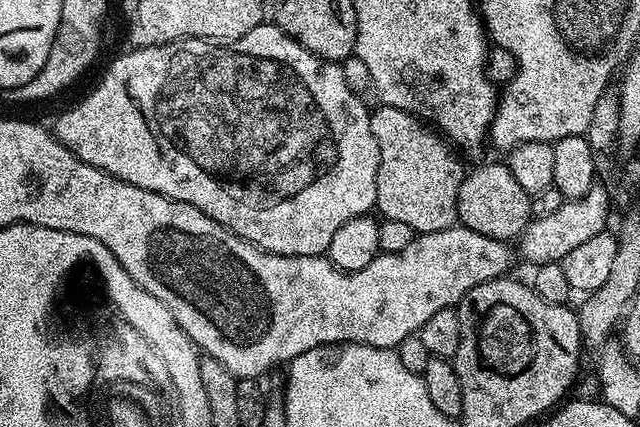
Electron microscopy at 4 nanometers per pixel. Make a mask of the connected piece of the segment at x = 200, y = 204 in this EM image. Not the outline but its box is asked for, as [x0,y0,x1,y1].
[51,21,379,255]

